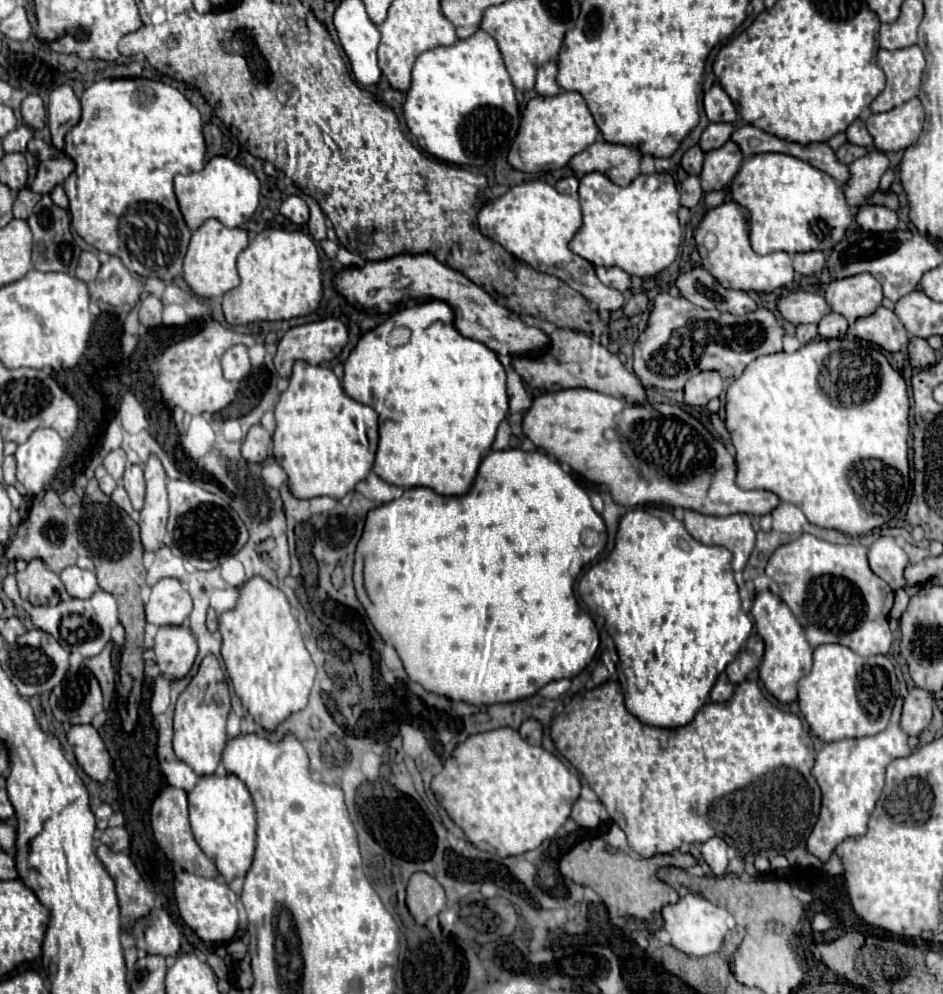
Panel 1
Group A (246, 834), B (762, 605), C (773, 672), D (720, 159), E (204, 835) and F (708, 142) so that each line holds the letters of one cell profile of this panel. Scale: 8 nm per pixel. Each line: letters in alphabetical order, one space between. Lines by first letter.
A E
B C
D
F

